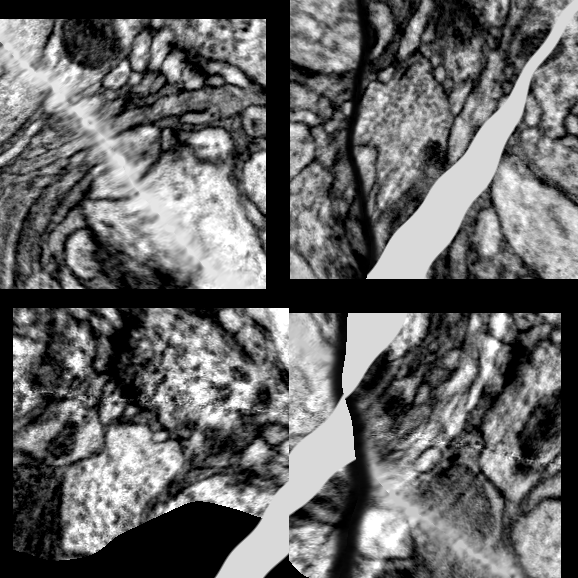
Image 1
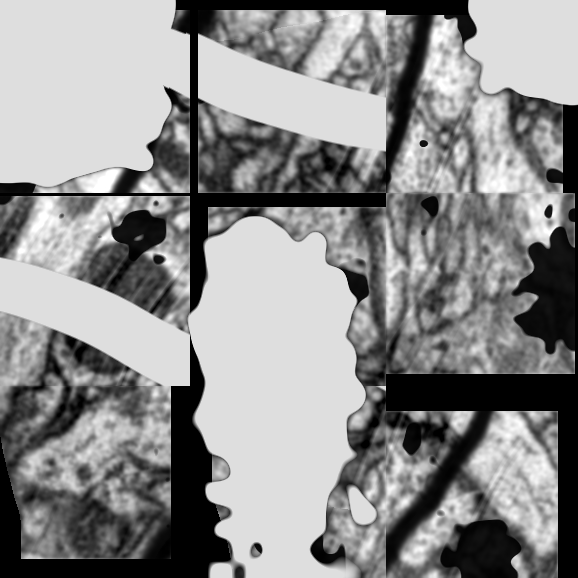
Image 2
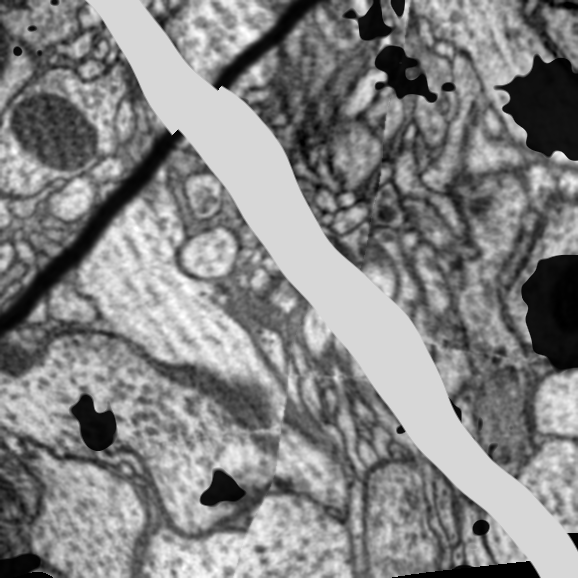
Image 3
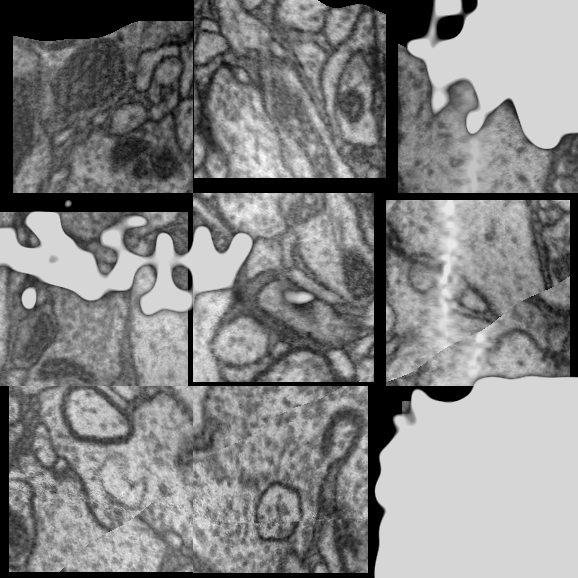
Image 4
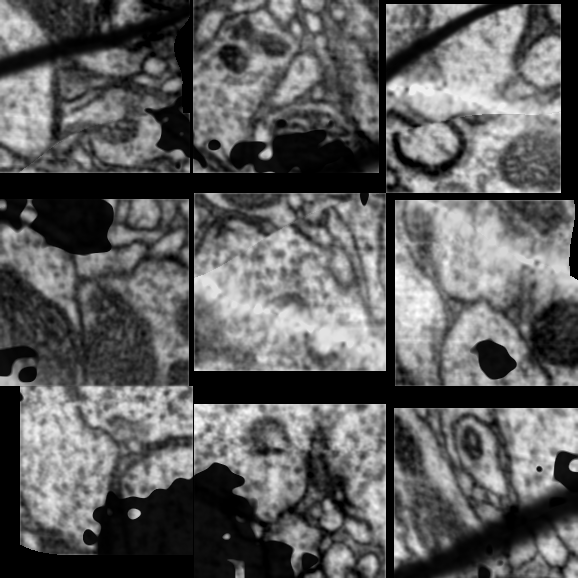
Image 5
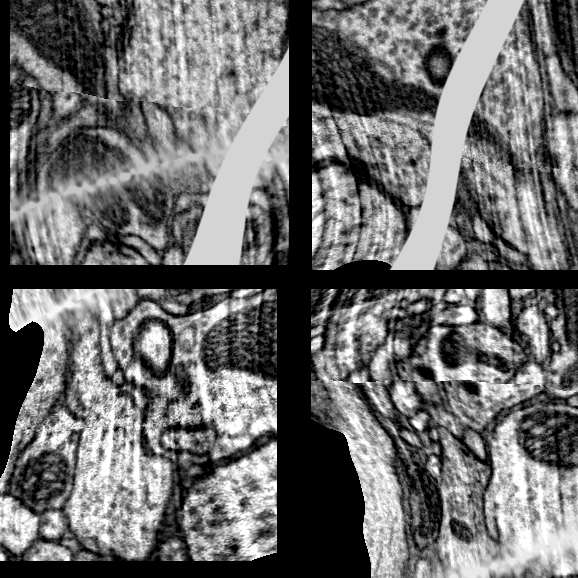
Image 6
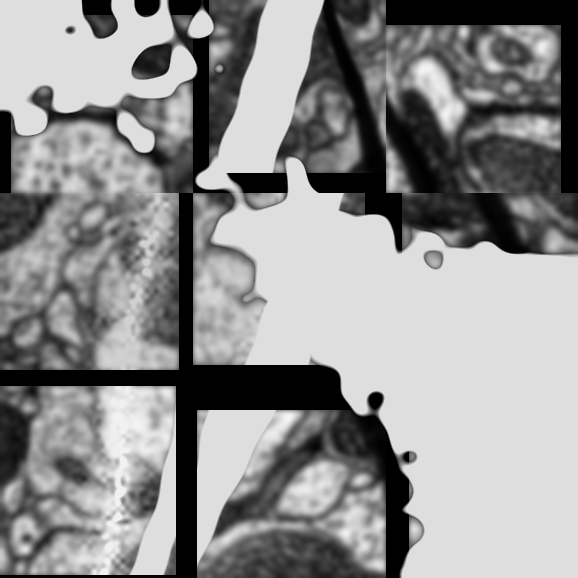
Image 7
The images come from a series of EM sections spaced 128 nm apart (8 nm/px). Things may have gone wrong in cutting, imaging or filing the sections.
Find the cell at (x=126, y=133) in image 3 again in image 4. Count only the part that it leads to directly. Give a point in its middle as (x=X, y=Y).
(x=188, y=117)

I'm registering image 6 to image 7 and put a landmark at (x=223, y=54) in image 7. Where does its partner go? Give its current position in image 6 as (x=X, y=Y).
(x=550, y=365)

